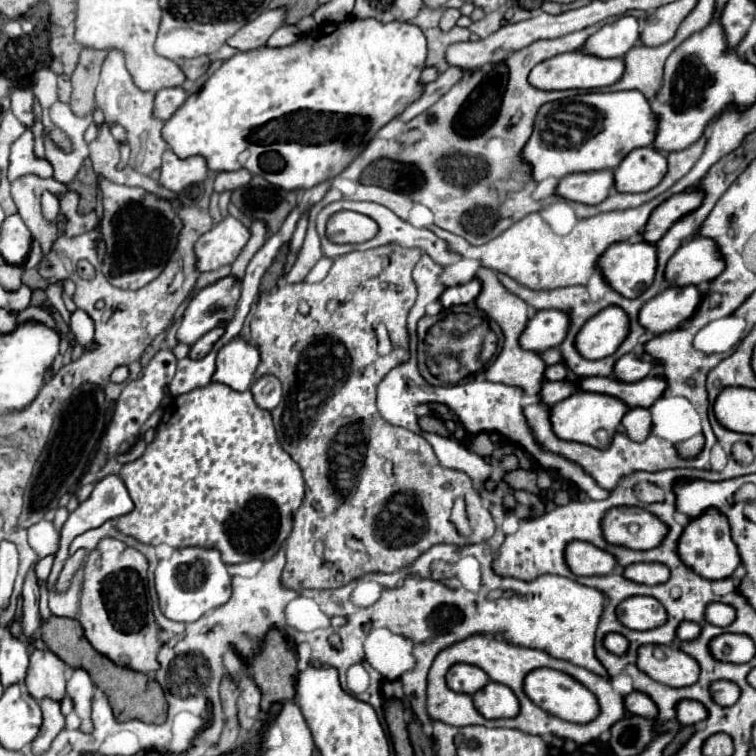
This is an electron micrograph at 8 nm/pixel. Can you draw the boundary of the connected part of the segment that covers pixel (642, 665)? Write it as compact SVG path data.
M643 645L643 649L639 649L639 659L637 659L639 669L647 673L651 679L667 687L689 687L697 683L699 663L693 657L665 645L663 645L663 651L667 657L655 659L653 645Z

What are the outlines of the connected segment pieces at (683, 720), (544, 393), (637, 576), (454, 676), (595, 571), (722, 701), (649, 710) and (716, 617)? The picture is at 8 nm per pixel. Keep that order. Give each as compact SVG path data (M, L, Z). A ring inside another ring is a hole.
M681 701L677 705L677 719L681 725L695 725L709 717L707 709L699 701Z
M545 381L543 383L543 389L541 389L541 399L543 403L547 405L555 405L567 397L571 397L573 393L579 391L579 385L575 381L557 381L557 383L551 383L551 381Z
M635 563L625 567L623 575L635 583L659 585L669 579L669 567L663 563Z
M457 663L447 673L447 685L457 693L473 695L479 689L483 689L487 683L489 683L489 675L475 665Z
M585 541L567 545L567 565L575 575L607 575L617 567L617 559Z
M715 681L711 685L711 695L715 697L715 701L719 705L727 707L727 705L737 703L737 699L741 695L741 689L735 683L731 683L731 681Z
M633 691L625 697L625 707L633 713L633 715L639 715L639 717L647 717L647 719L653 719L659 715L659 709L657 705L653 703L653 699L641 691Z
M711 603L707 607L707 621L717 627L727 627L735 621L735 609L727 603Z

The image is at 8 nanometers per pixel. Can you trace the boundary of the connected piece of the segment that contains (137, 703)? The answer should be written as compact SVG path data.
M51 615L47 621L41 623L39 627L41 639L45 641L45 645L59 657L63 659L69 667L81 667L87 669L87 673L91 675L93 683L105 691L105 695L109 697L109 703L115 711L117 721L129 721L129 719L139 719L145 723L163 723L167 717L167 703L163 697L143 697L149 689L151 677L147 675L139 675L139 673L119 673L119 671L133 671L133 669L125 669L115 665L111 659L107 659L105 655L101 655L99 651L95 651L91 647L91 643L87 641L87 637L83 635L83 627L79 625L77 619L69 619L69 617L55 617Z

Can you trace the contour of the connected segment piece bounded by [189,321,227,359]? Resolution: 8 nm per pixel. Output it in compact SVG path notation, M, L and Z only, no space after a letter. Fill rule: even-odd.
M221 321L215 329L211 329L209 333L205 333L203 337L199 337L193 345L191 345L191 349L189 349L189 357L191 359L201 359L201 357L205 357L211 349L213 349L213 345L221 339L221 335L225 333L225 321Z

